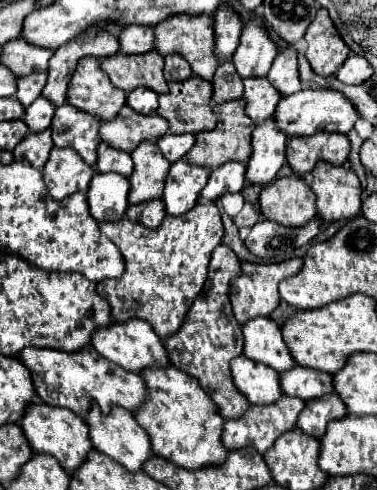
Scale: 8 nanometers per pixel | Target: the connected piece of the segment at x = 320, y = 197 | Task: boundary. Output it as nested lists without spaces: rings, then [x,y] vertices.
[[[317,162],[313,168],[311,190],[317,196],[317,214],[325,222],[351,220],[361,210],[361,184],[353,170]]]

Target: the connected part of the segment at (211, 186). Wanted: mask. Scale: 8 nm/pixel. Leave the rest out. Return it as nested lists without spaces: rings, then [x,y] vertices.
[[[225,162],[223,166],[211,170],[207,186],[201,190],[201,198],[217,200],[225,192],[241,192],[245,184],[245,164],[243,162]]]

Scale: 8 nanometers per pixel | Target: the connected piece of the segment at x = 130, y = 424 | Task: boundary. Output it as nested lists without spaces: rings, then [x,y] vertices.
[[[93,404],[89,414],[85,416],[85,424],[89,428],[89,438],[91,438],[93,448],[107,454],[109,458],[113,458],[115,462],[119,462],[121,466],[125,466],[133,472],[141,470],[141,464],[145,460],[149,460],[149,456],[153,456],[149,438],[145,436],[145,430],[137,424],[137,420],[133,420],[131,412],[125,412],[125,408],[111,406],[111,410],[107,414],[103,414],[101,408],[97,404]]]

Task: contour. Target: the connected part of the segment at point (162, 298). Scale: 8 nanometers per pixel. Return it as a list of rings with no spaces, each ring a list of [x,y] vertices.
[[[199,202],[187,214],[167,216],[155,230],[135,224],[129,218],[119,222],[99,222],[99,228],[113,240],[125,258],[125,272],[121,278],[101,280],[97,284],[97,292],[111,306],[113,320],[125,322],[131,318],[141,318],[151,324],[159,338],[177,332],[185,320],[189,304],[193,304],[193,300],[201,294],[209,256],[223,238],[223,224],[217,206],[213,202]]]

